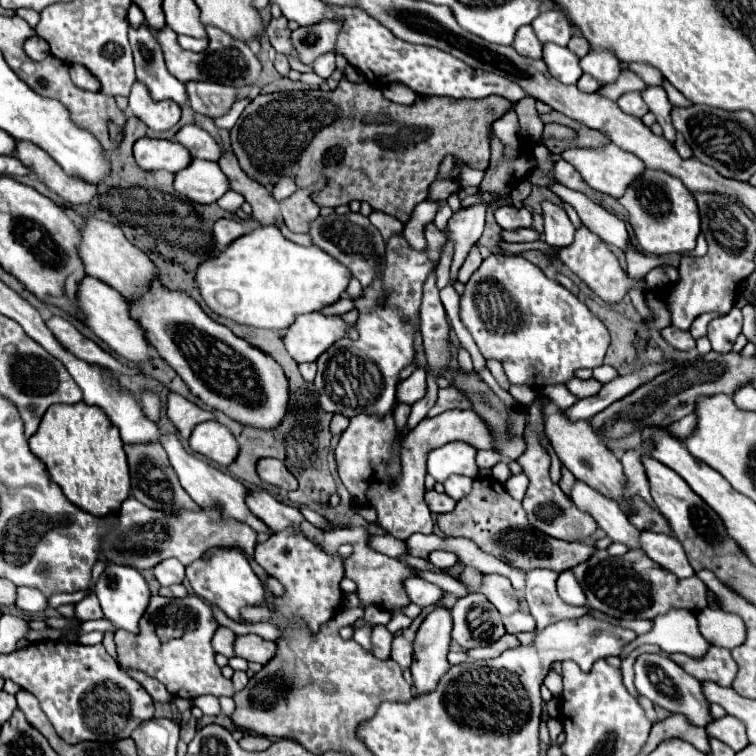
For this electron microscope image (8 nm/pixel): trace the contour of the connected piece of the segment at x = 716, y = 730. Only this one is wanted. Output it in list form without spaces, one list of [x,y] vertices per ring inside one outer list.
[[[724,716],[706,730],[708,730],[708,736],[718,738],[720,742],[728,744],[734,752],[740,752],[742,748],[746,748],[750,744],[748,736],[746,736],[746,726],[742,724],[742,720],[738,720],[734,716]]]

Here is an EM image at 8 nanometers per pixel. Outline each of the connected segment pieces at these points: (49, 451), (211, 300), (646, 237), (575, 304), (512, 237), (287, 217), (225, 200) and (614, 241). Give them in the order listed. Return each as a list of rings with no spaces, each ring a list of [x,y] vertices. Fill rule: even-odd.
[[[54,404],[46,410],[38,432],[28,440],[32,454],[44,464],[50,480],[62,488],[66,498],[92,516],[118,512],[130,496],[130,474],[124,442],[108,416],[88,404]]]
[[[260,226],[226,248],[216,258],[200,264],[196,284],[206,304],[220,316],[254,328],[284,330],[296,316],[318,312],[338,302],[352,272],[318,246],[300,246],[286,240],[276,226]],[[236,294],[234,304],[228,300]]]
[[[644,168],[644,172],[626,188],[618,204],[626,210],[638,248],[644,254],[672,254],[694,250],[700,234],[700,216],[692,192],[674,176],[662,170]]]
[[[492,254],[482,262],[478,272],[474,272],[466,284],[466,292],[460,300],[460,318],[486,360],[500,360],[512,384],[526,384],[534,390],[540,390],[548,384],[566,384],[566,380],[570,380],[578,368],[602,366],[606,348],[610,344],[606,326],[588,310],[582,300],[578,300],[556,280],[550,280],[526,258],[512,254]]]
[[[520,228],[520,230],[512,230],[512,232],[502,230],[502,232],[500,232],[500,238],[502,238],[504,242],[534,242],[534,240],[538,240],[540,236],[538,236],[538,232],[532,230],[532,228]]]
[[[306,188],[298,190],[290,198],[282,200],[280,210],[282,210],[282,218],[284,218],[284,224],[288,226],[288,230],[302,232],[302,234],[308,232],[308,222],[320,214],[318,204],[312,200],[312,196],[308,196]]]
[[[234,190],[226,192],[226,196],[222,196],[222,198],[218,200],[218,204],[220,204],[222,208],[226,208],[228,212],[236,212],[244,202],[246,202],[246,200],[244,200],[244,196],[242,196],[242,194],[238,194],[238,192],[234,192]]]
[[[552,184],[550,190],[554,194],[558,194],[562,200],[566,200],[568,204],[572,204],[576,208],[580,220],[586,226],[590,226],[604,242],[608,242],[608,244],[620,248],[622,252],[626,252],[626,248],[630,246],[630,236],[628,236],[626,224],[622,220],[608,214],[604,208],[594,204],[582,192],[574,192],[574,190],[570,190],[566,186],[558,186],[558,184]]]

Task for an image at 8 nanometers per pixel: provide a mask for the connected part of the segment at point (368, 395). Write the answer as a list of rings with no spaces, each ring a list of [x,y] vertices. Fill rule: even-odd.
[[[392,236],[386,244],[386,272],[384,278],[374,284],[374,288],[364,288],[364,296],[356,300],[356,310],[360,310],[360,318],[354,324],[358,328],[358,340],[338,340],[332,348],[328,348],[326,354],[318,358],[318,374],[314,380],[314,386],[320,394],[320,404],[332,414],[342,414],[342,416],[358,416],[358,414],[386,414],[394,406],[396,398],[396,384],[400,372],[412,362],[414,358],[414,330],[418,326],[418,304],[422,300],[422,284],[426,276],[430,274],[430,264],[426,252],[416,252],[412,250],[404,236]],[[380,296],[386,296],[386,306],[380,306]]]

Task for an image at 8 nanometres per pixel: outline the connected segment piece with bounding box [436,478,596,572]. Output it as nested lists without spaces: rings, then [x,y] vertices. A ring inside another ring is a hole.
[[[478,478],[472,484],[472,492],[464,496],[458,506],[448,514],[438,514],[438,528],[446,536],[462,536],[472,540],[482,552],[506,562],[516,570],[536,570],[548,568],[556,572],[572,570],[574,566],[586,562],[594,552],[592,542],[564,542],[544,532],[538,532],[526,518],[526,512],[518,500],[508,496],[504,486],[494,478]]]

